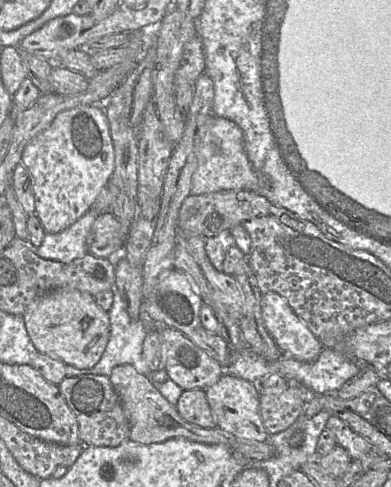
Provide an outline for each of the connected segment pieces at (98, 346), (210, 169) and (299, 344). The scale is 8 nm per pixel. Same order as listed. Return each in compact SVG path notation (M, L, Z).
M59 288L39 296L27 307L23 317L28 335L39 353L52 355L79 369L94 367L109 341L108 312L96 303L94 296L77 289Z
M211 115L204 126L204 134L197 148L197 169L192 177L190 195L225 192L230 190L256 191L259 174L245 152L243 132L234 122Z
M274 292L263 294L261 312L268 333L283 355L301 362L313 362L318 358L323 345L284 297Z

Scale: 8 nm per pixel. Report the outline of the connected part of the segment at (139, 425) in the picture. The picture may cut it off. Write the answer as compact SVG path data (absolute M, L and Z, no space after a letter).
M122 364L113 368L109 379L117 391L125 416L129 422L129 439L141 444L164 442L171 438L186 439L205 444L224 444L232 451L238 451L253 461L268 460L276 456L275 448L267 442L238 439L227 434L218 427L202 428L187 422L179 414L177 408L170 404L157 390L152 381L140 374L132 365Z

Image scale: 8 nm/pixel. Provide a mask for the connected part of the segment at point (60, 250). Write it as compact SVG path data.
M90 209L62 232L46 233L41 246L35 252L41 258L65 264L84 257L88 254L86 239L98 215Z

